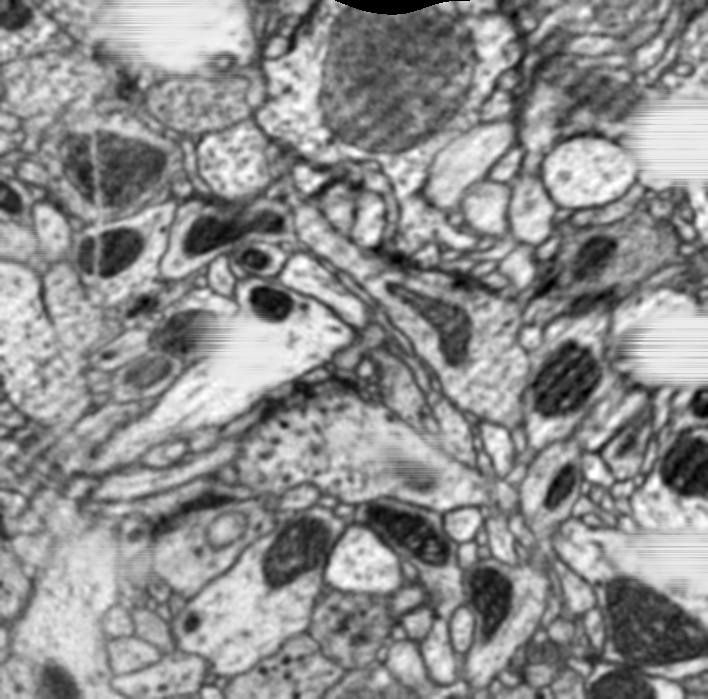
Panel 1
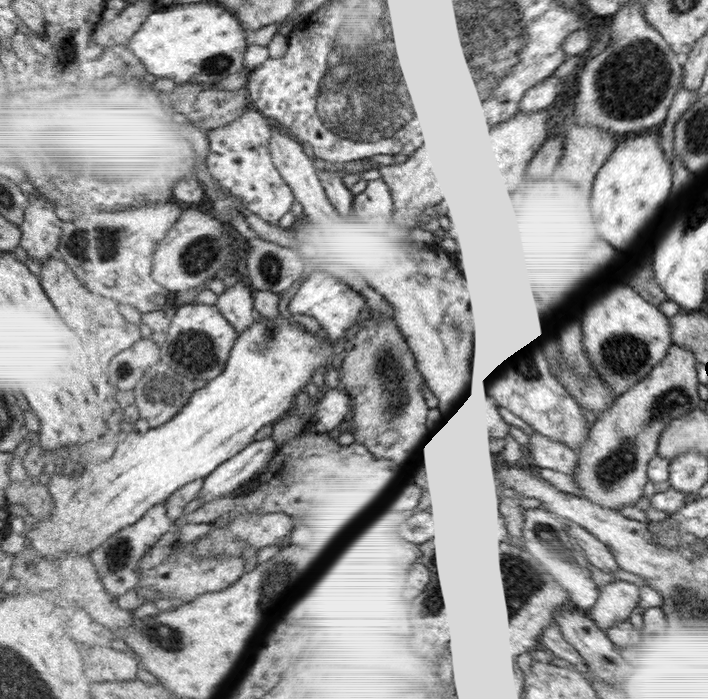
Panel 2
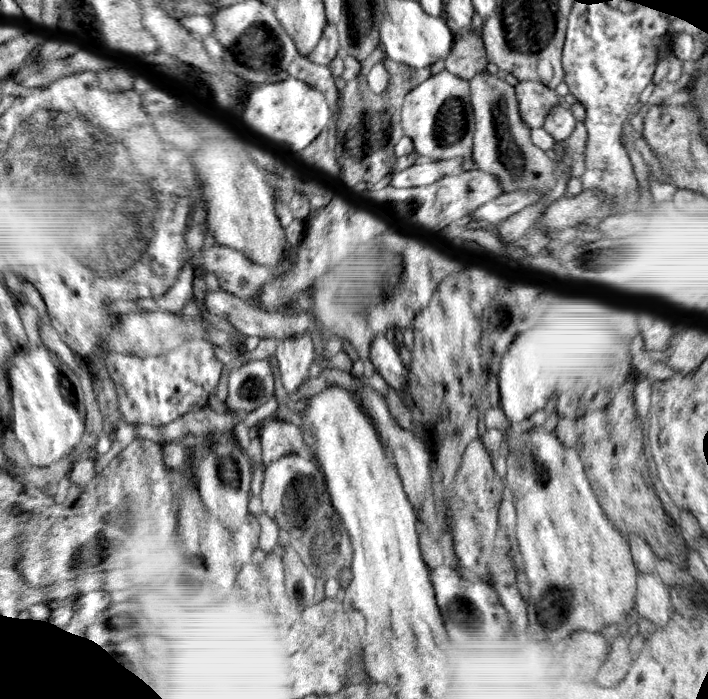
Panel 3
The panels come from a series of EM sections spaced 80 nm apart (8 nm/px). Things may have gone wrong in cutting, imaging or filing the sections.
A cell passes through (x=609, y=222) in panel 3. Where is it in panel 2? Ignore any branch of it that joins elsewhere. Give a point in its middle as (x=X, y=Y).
(x=602, y=558)

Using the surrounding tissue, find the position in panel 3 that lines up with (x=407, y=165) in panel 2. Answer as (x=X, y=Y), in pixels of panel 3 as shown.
(x=213, y=208)

